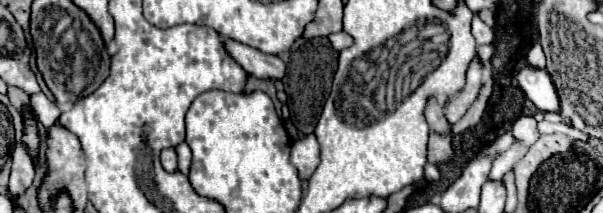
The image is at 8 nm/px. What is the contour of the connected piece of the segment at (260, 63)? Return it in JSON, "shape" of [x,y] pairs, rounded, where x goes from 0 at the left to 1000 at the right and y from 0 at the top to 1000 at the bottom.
{"shape":[[[368,178],[368,207],[378,263],[385,263],[415,357],[441,366],[441,376],[458,376],[471,357],[474,310],[461,263],[428,244],[425,225],[398,207],[395,188],[385,188],[385,178]]]}

